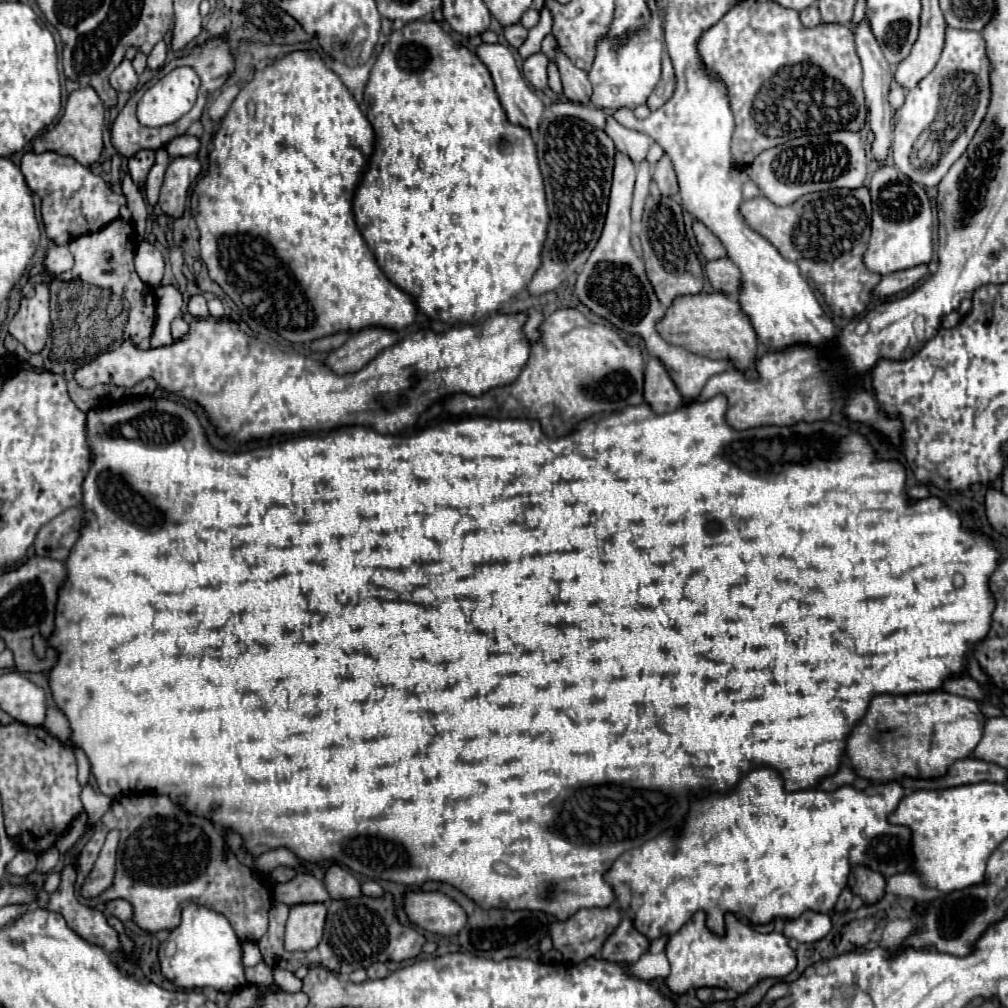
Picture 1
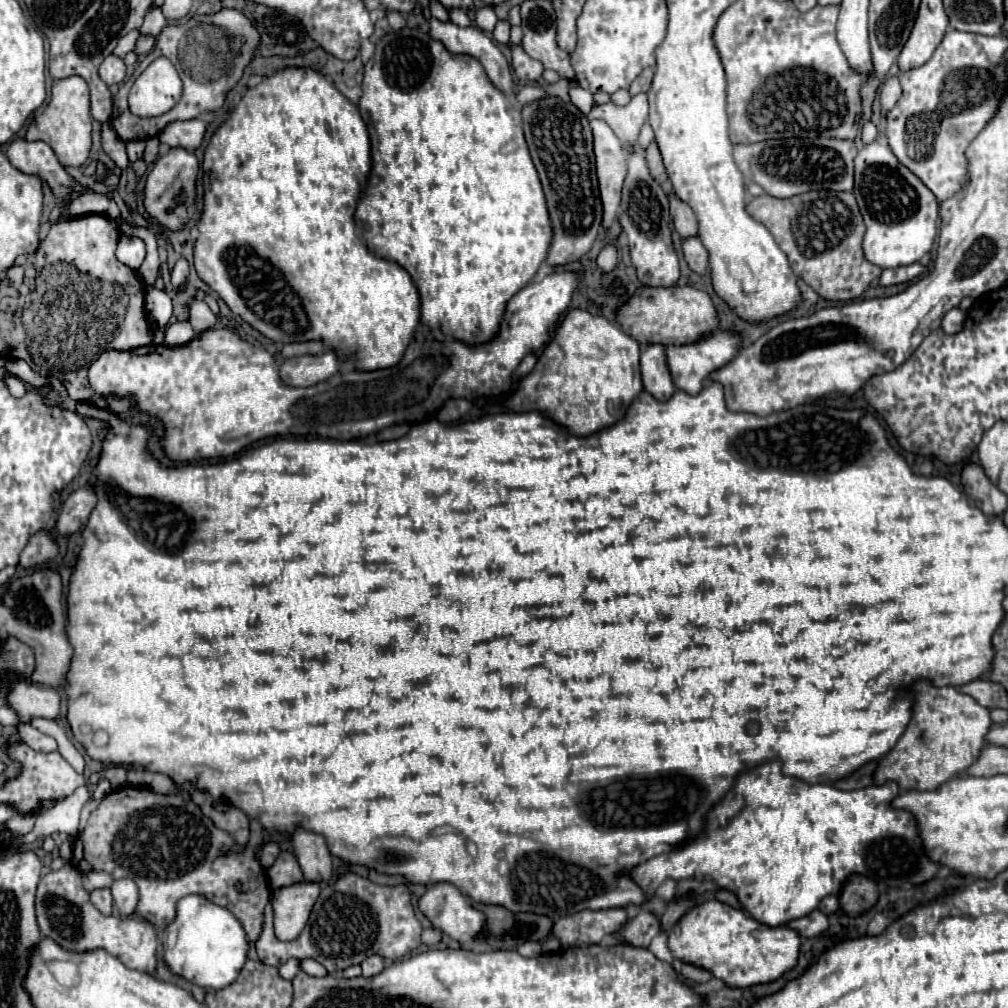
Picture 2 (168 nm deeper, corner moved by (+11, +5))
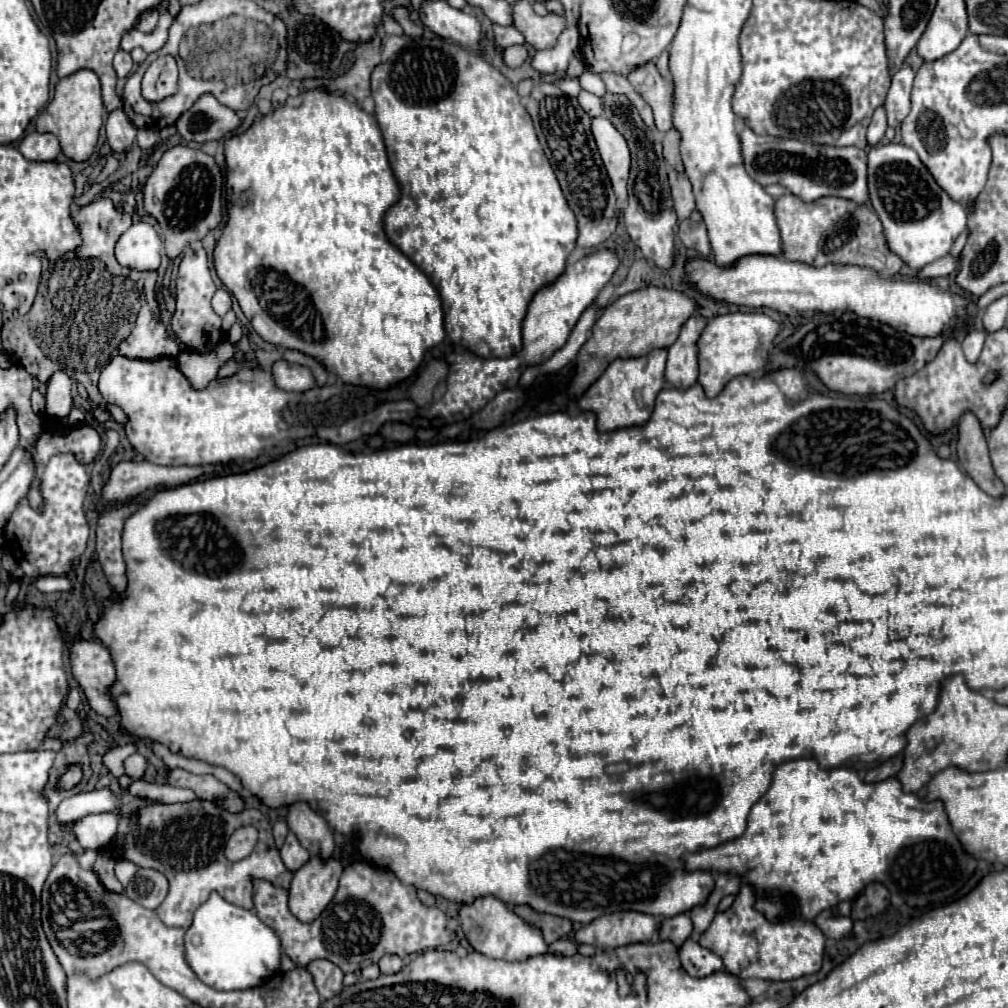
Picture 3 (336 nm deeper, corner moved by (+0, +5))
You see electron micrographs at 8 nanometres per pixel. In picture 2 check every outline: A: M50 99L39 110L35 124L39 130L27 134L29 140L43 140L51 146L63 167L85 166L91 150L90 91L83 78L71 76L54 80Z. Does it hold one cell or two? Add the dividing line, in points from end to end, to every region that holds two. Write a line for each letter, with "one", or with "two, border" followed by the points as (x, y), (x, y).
A: one

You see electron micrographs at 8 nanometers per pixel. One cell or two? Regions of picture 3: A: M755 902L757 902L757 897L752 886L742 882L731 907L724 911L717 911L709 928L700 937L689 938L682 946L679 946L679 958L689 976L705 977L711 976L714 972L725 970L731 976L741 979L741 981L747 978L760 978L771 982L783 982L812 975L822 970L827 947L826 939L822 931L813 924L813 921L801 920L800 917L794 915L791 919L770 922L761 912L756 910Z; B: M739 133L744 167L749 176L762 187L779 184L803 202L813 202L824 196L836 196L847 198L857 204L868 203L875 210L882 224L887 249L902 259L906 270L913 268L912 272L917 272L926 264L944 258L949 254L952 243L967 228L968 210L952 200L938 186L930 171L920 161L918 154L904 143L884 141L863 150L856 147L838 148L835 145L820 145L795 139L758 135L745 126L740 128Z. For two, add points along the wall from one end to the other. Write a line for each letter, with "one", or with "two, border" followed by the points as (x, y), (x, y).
A: two, border (696, 938), (695, 940), (699, 945), (713, 951), (721, 959), (724, 969)
B: two, border (867, 149), (866, 186), (868, 188), (868, 202)

